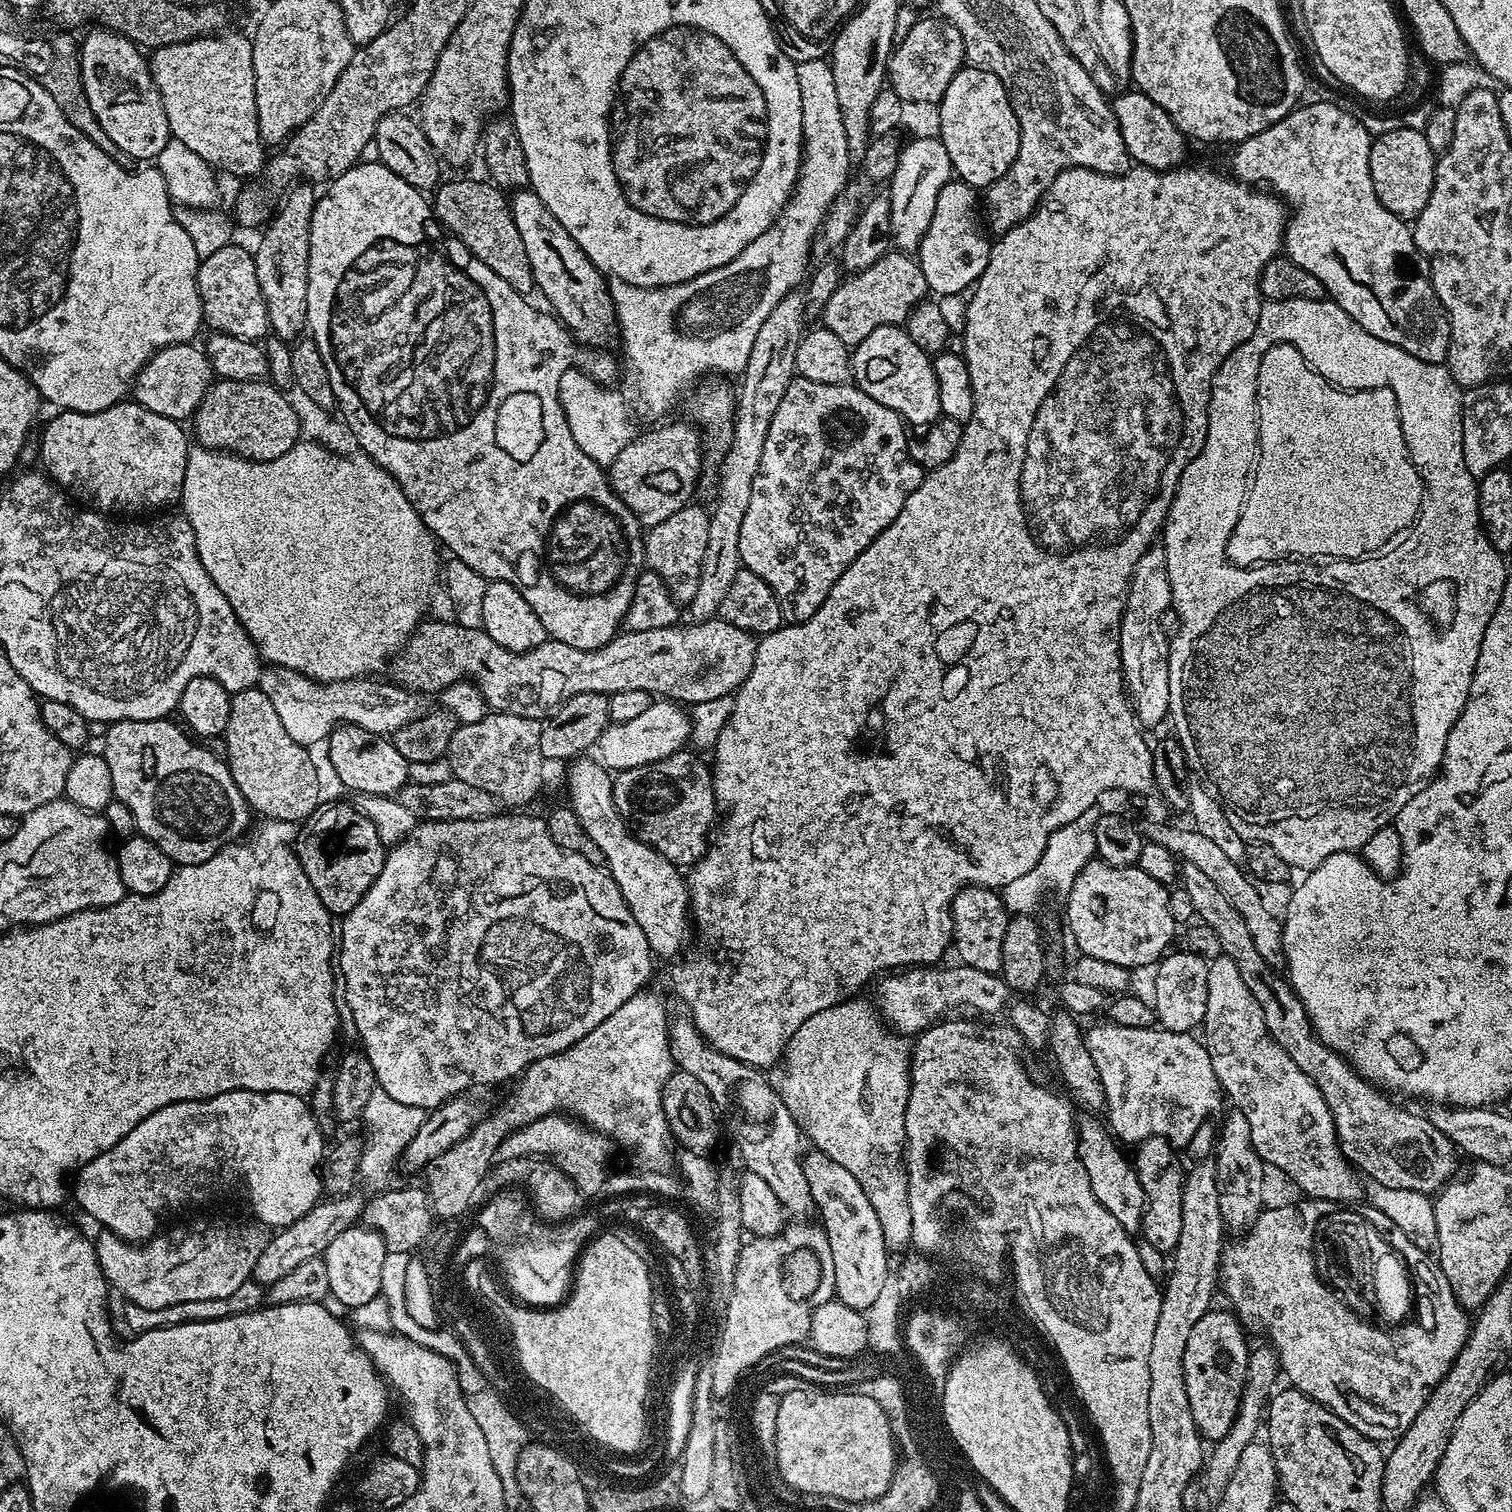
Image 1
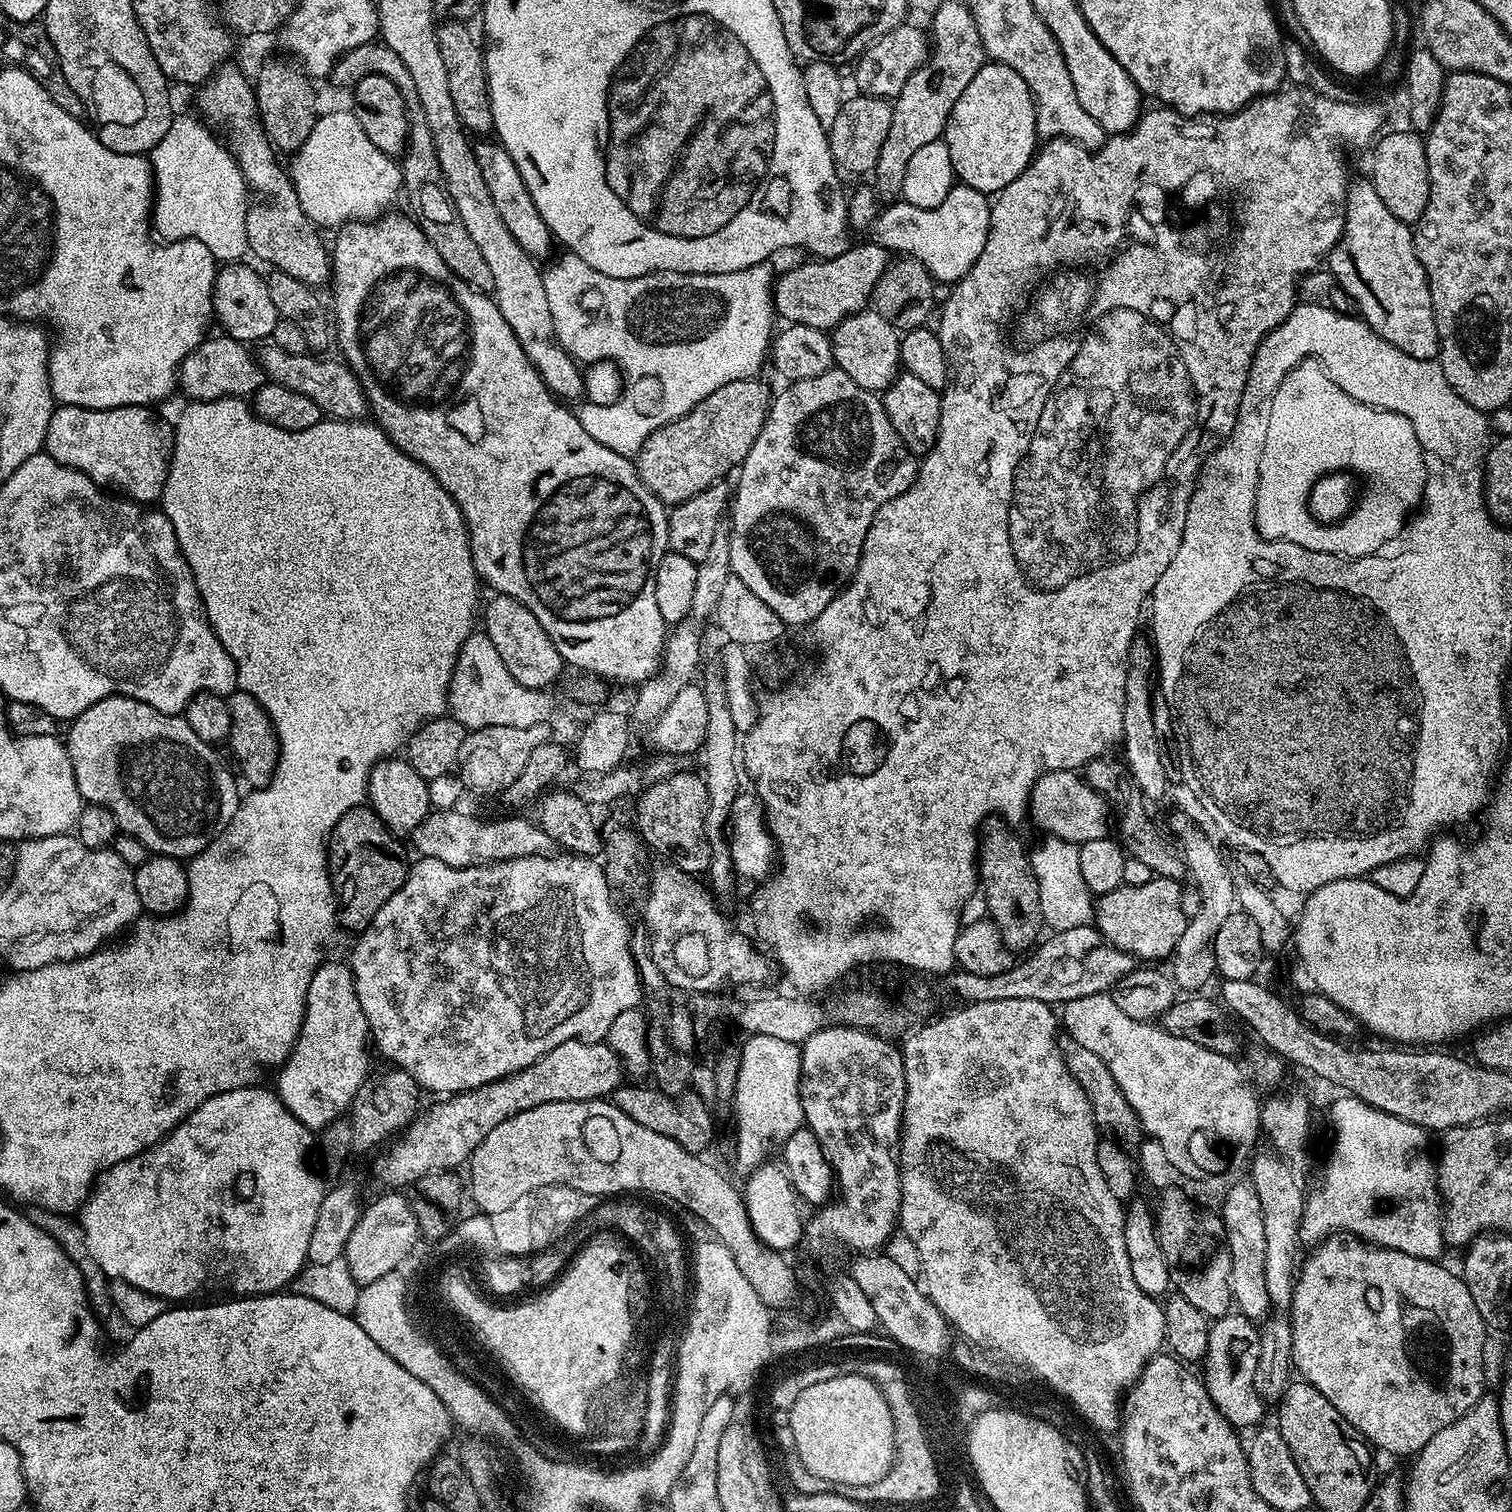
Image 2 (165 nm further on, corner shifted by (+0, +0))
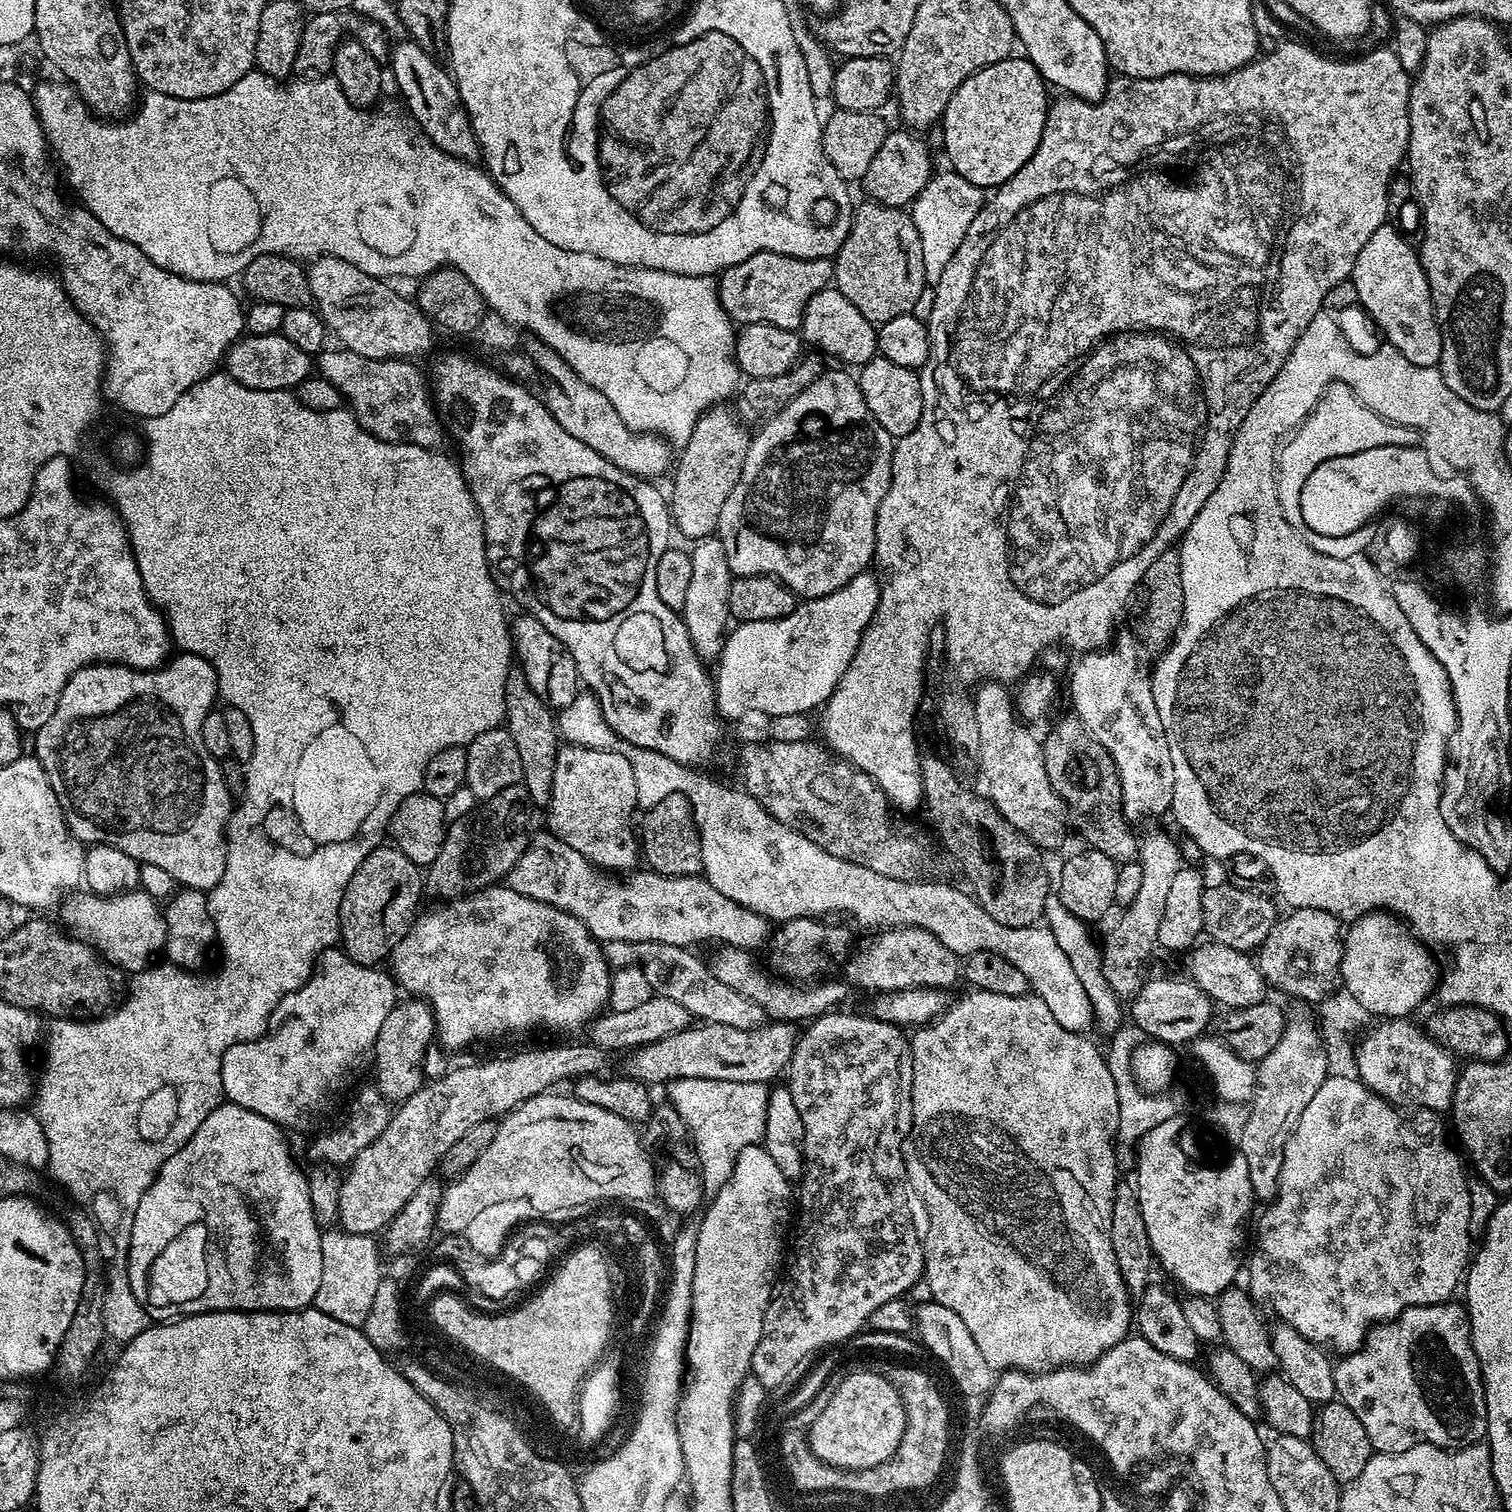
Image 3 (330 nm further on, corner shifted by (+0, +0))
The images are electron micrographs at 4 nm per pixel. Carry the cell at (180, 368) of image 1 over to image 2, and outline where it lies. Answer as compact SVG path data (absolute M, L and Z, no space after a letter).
M223 334L217 336L209 335L190 354L186 354L184 361L180 363L178 373L179 391L184 391L188 395L189 401L193 400L220 400L223 396L234 396L237 398L248 398L266 383L264 372L260 364L256 361L253 349L247 343L235 340Z

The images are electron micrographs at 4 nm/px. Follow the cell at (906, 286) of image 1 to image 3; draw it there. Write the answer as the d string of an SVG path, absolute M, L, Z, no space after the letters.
M759 252L738 266L719 273L720 305L737 325L769 324L782 330L799 329L806 302L833 283L833 261L827 256L803 260L786 254Z

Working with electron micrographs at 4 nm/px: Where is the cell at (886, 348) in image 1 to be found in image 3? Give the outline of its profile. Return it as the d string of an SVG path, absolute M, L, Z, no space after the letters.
M829 286L814 294L810 302L806 302L804 317L798 332L807 343L809 340L814 347L821 348L816 350L823 353L825 357L833 356L834 359L841 360L844 363L841 365L844 366L852 366L848 364L862 366L877 355L876 329L877 325L868 321L858 310L858 306L850 303L836 287Z

